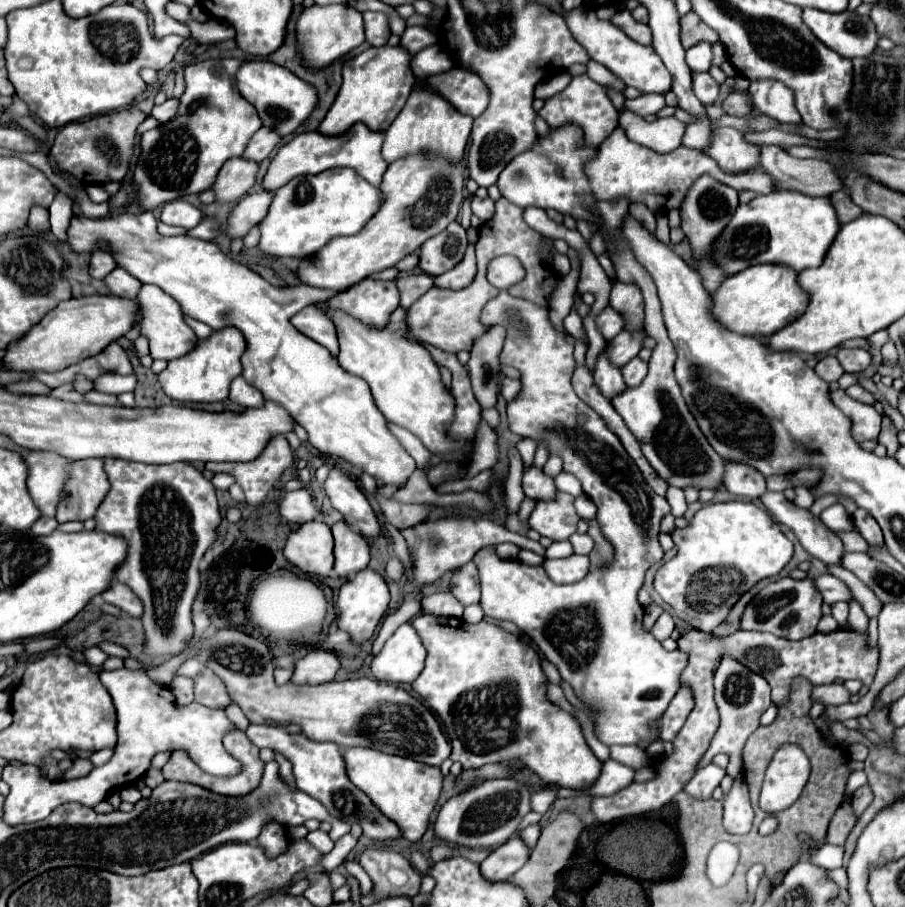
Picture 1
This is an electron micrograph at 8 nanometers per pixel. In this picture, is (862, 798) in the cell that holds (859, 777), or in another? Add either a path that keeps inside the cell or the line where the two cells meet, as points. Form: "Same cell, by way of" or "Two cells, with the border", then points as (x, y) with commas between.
Two cells, with the border (852, 803), (853, 794), (861, 786), (864, 786), (867, 783)

